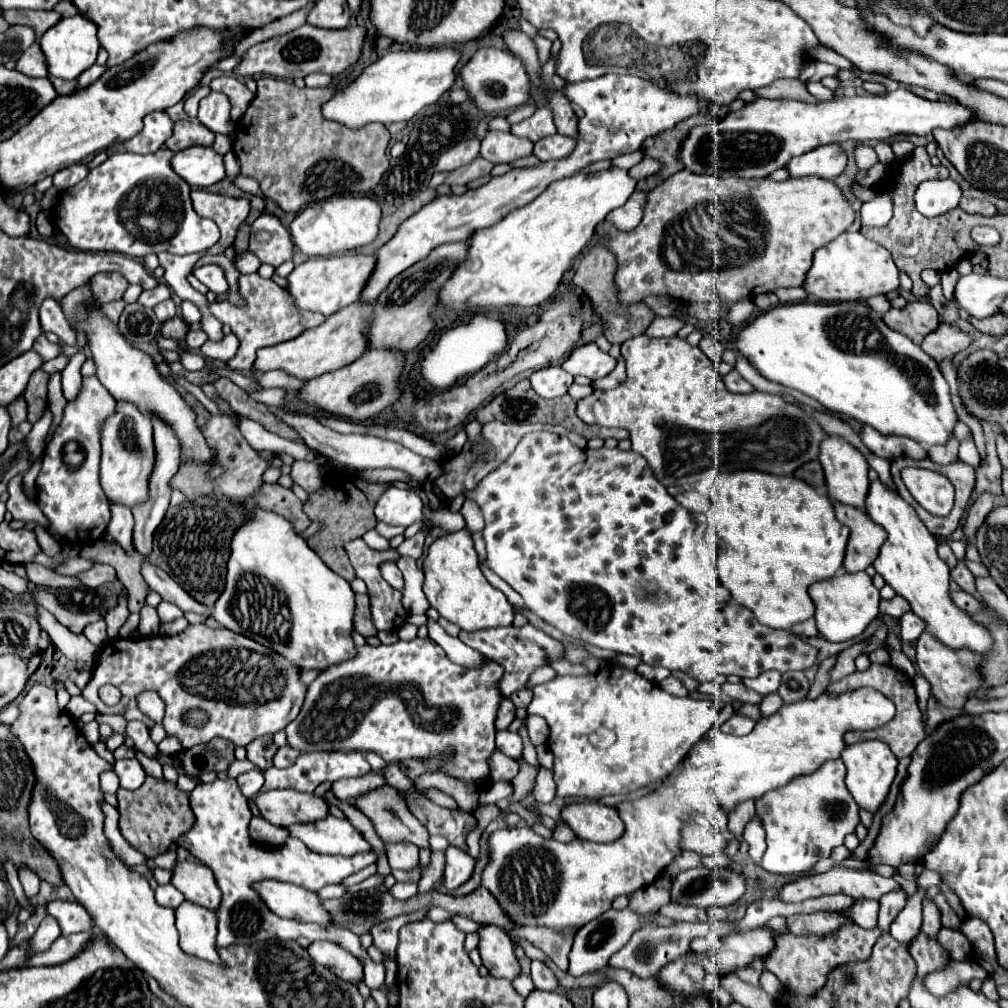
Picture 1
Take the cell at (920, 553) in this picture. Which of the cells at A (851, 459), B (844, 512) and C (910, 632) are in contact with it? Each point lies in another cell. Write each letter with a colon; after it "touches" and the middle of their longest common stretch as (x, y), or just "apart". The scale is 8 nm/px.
A: touches (866, 495)
B: touches (881, 527)
C: touches (920, 619)

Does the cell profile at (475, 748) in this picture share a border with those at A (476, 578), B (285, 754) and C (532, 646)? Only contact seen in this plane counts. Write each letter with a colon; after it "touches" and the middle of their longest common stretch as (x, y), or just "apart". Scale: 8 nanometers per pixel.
A: apart
B: touches (294, 747)
C: touches (503, 673)

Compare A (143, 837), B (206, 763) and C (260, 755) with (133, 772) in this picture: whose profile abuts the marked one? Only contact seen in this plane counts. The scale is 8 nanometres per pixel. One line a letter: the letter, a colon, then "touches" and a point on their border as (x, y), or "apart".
A: touches (133, 789)
B: apart
C: apart

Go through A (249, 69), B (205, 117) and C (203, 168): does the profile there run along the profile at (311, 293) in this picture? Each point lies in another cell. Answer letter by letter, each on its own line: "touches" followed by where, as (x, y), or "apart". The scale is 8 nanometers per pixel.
A: apart
B: apart
C: apart

